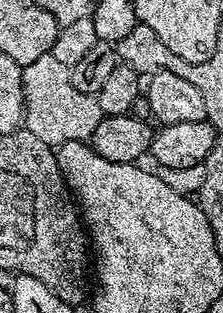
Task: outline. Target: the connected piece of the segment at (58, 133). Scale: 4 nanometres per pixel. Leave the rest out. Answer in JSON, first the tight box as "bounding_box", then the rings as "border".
{"bounding_box":[22,61,102,145],"border":[[[53,61],[30,63],[22,68],[22,97],[25,130],[51,145],[73,139],[89,140],[102,115],[97,98],[80,93],[72,85],[70,68]]]}

